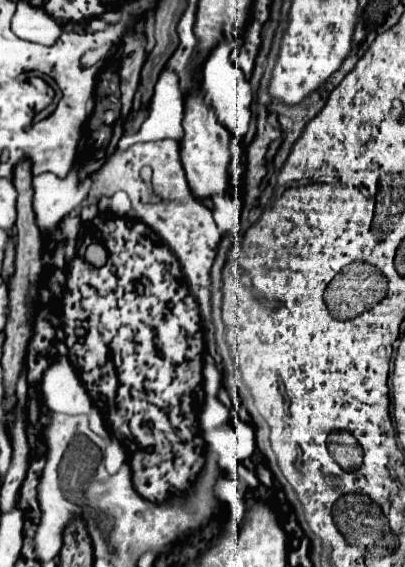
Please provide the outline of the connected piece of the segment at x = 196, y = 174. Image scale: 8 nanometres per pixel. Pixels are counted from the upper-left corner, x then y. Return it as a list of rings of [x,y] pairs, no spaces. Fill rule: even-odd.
[[[193,92],[185,100],[185,116],[183,116],[183,128],[185,136],[181,140],[181,162],[187,172],[187,182],[191,192],[199,198],[211,198],[217,194],[229,194],[229,188],[233,186],[231,176],[231,132],[221,126],[215,118],[215,112],[205,104],[201,92]]]

